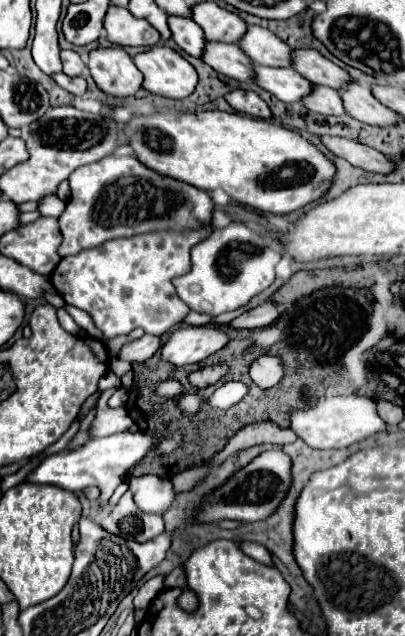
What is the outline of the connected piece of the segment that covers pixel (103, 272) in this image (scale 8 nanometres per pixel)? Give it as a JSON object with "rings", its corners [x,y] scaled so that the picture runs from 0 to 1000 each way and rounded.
{"rings":[[[511,352],[452,365],[368,365],[353,371],[264,377],[264,384],[244,390],[156,406],[121,440],[126,447],[136,440],[136,456],[165,478],[225,494],[259,535],[319,525],[328,516],[353,516],[363,525],[398,528],[447,509],[472,491],[462,478],[432,465],[427,437],[462,428],[472,390],[521,365],[526,352]]]}

